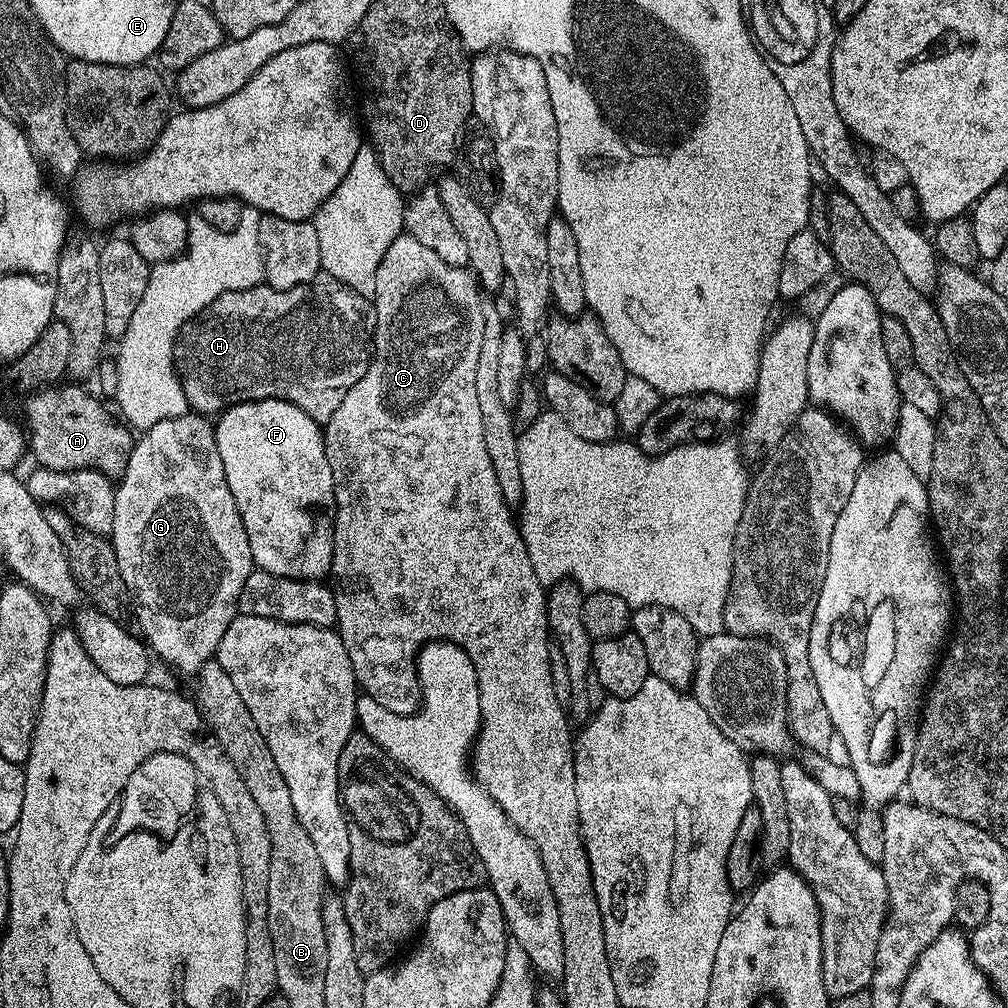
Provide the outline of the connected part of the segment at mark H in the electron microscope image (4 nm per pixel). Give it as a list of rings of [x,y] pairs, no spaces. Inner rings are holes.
[[[327,274],[290,290],[261,286],[223,292],[209,308],[203,308],[181,328],[176,341],[174,363],[188,407],[200,414],[216,414],[247,400],[289,400],[310,414],[310,418],[326,422],[372,363],[375,322],[373,301]]]

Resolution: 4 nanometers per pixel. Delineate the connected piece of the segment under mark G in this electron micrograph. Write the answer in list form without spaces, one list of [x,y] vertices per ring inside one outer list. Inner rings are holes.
[[[189,414],[170,418],[166,422],[158,422],[153,428],[147,429],[139,441],[133,443],[132,453],[128,456],[128,465],[123,468],[122,475],[115,485],[116,497],[114,498],[114,526],[110,533],[110,541],[117,555],[122,578],[128,587],[131,603],[136,606],[136,620],[140,623],[139,631],[146,641],[147,647],[156,652],[172,668],[177,668],[184,676],[195,677],[203,673],[205,664],[217,655],[222,634],[230,626],[230,622],[238,615],[238,601],[240,592],[246,586],[246,578],[254,570],[252,551],[248,535],[244,529],[244,520],[240,517],[238,506],[230,494],[230,486],[226,482],[226,474],[222,466],[222,458],[218,454],[216,433],[211,423],[207,424],[205,417],[200,414]]]

